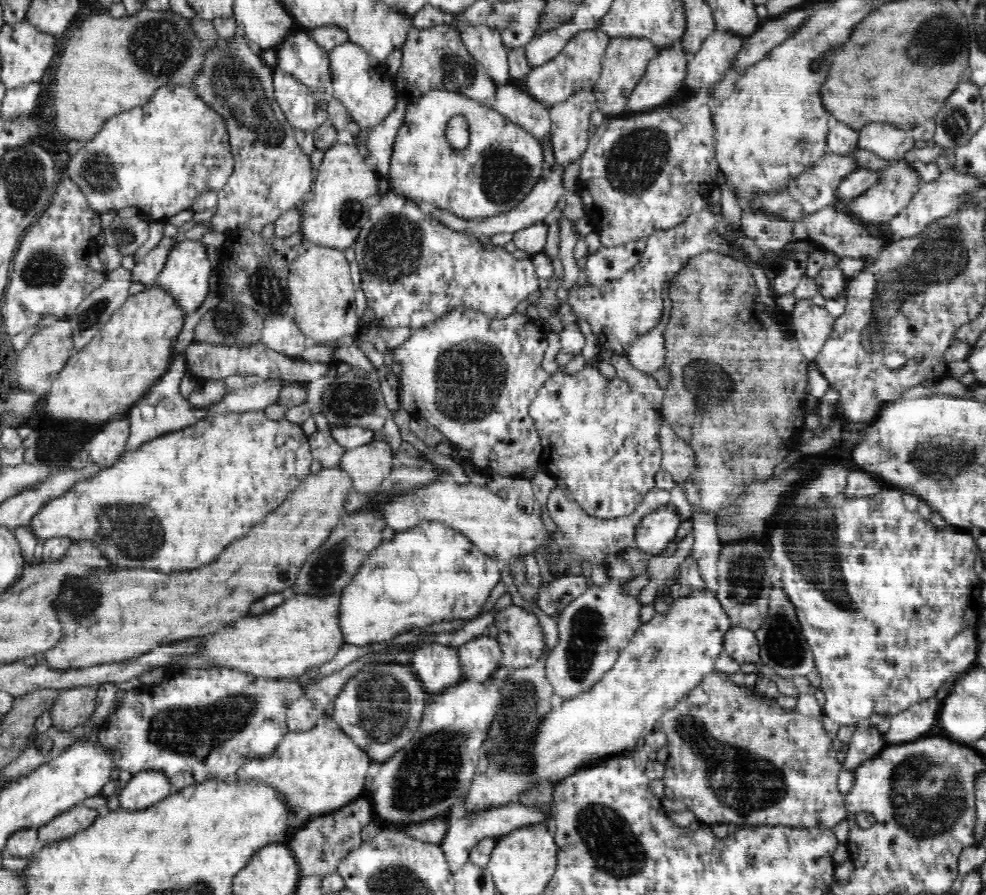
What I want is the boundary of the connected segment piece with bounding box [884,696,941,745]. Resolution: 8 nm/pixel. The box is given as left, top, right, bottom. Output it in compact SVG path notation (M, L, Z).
M935 696L926 699L890 716L891 726L884 736L888 745L908 743L934 733L941 706L937 705Z

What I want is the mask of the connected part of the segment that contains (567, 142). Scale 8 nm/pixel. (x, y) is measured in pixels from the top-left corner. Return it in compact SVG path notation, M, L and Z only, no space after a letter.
M592 90L575 92L548 109L551 116L548 139L553 147L555 163L578 163L589 142L590 114L598 110L594 93Z

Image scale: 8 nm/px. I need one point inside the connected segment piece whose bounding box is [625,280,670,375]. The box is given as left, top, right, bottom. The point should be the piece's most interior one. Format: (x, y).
(646, 354)

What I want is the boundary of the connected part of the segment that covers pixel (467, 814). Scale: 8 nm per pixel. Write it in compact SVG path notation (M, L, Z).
M550 798L548 802L534 803L524 806L514 800L506 804L490 804L489 806L476 807L474 810L467 810L464 806L456 807L448 817L445 818L449 824L448 834L442 841L442 848L447 852L451 869L456 872L468 861L470 851L481 840L485 838L497 839L505 833L512 832L514 828L520 828L524 824L546 823L552 824L555 818L556 801Z

